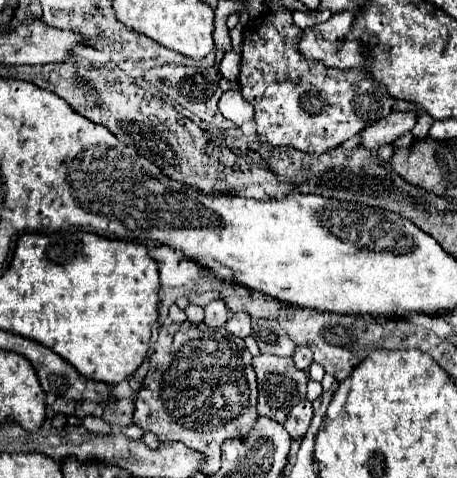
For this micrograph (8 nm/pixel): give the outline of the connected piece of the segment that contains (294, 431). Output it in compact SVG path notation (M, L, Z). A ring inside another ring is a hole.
M306 399L306 403L300 403L290 411L284 427L292 439L302 439L310 427L310 421L312 421L312 403Z

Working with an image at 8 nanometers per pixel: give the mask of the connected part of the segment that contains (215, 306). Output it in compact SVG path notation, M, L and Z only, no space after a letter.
M214 299L210 301L206 307L206 317L204 317L204 323L208 327L222 327L226 323L226 319L230 317L230 311L226 307L226 303L222 299Z

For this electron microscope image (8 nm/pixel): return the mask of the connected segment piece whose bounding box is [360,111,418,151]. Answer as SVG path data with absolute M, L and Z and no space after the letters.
M402 111L400 113L392 113L388 117L384 117L384 119L378 119L372 127L368 127L368 129L364 129L360 133L362 145L366 149L374 149L376 151L376 149L392 143L394 139L402 137L404 133L412 131L416 121L418 121L416 113L402 113Z

